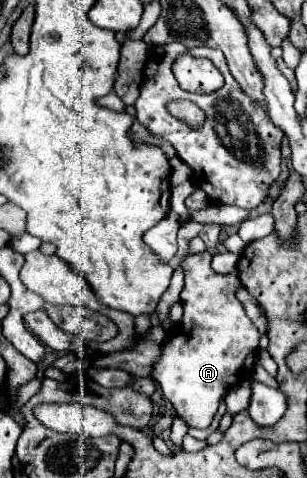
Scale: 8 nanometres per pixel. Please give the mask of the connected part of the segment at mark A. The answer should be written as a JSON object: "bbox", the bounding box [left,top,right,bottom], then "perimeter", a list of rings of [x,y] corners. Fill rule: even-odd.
{"bbox":[152,252,260,428],"perimeter":[[[210,252],[190,254],[188,258],[184,258],[182,268],[184,268],[186,278],[184,278],[184,290],[180,294],[180,300],[184,306],[184,318],[174,330],[176,338],[172,338],[170,344],[162,344],[162,356],[152,370],[152,378],[162,388],[162,394],[166,396],[166,400],[172,402],[176,414],[182,416],[188,422],[188,426],[192,426],[192,428],[208,428],[210,426],[210,422],[218,410],[222,394],[230,386],[240,382],[242,368],[254,366],[258,342],[260,342],[260,334],[258,334],[256,326],[250,322],[240,300],[236,298],[236,292],[242,286],[238,280],[238,272],[218,274],[212,270],[210,260],[212,260]]]}

